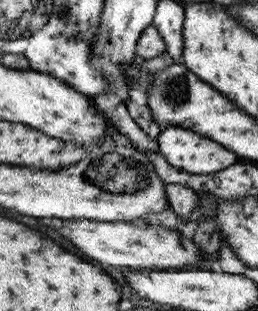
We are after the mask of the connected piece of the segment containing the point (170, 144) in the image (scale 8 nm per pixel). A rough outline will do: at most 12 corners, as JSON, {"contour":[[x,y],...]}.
{"contour":[[182,127],[164,129],[162,157],[185,173],[209,175],[242,159]]}

